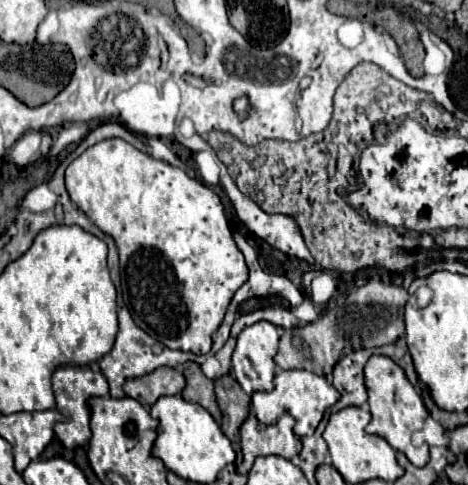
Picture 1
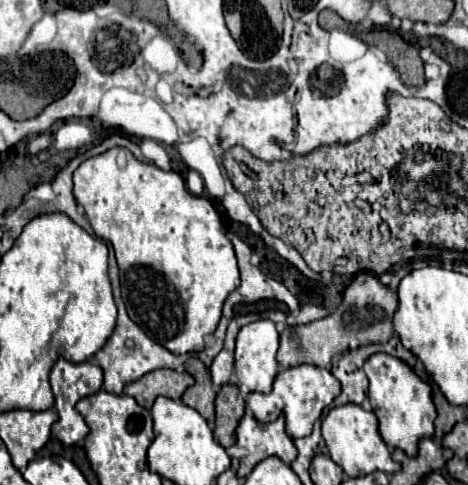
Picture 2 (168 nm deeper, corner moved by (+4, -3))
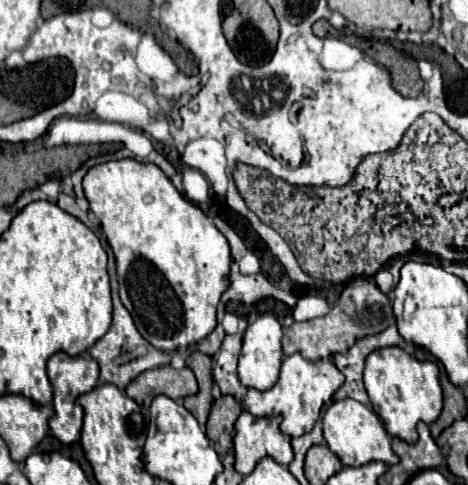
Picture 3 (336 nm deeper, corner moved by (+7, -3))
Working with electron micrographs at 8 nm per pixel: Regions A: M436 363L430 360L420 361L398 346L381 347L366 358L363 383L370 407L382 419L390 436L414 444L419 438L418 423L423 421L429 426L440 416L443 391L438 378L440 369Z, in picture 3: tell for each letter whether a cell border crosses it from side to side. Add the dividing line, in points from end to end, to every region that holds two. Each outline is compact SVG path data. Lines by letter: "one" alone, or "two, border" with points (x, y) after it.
A: one

